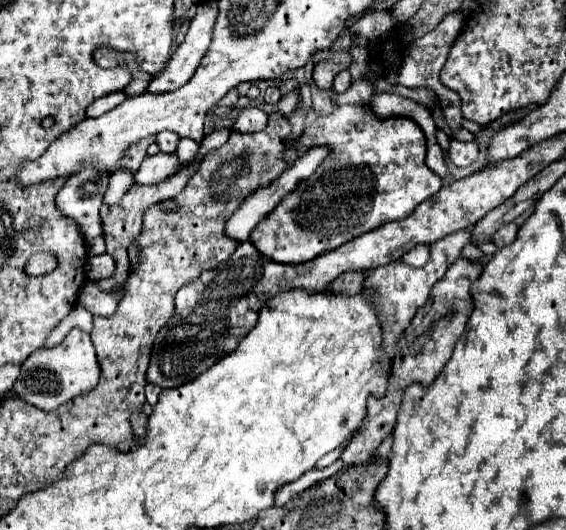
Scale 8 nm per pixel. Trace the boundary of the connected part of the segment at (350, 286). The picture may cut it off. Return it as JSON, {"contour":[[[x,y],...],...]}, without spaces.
{"contour":[[[345,272],[329,286],[329,292],[331,294],[345,294],[345,296],[359,294],[363,288],[363,278],[365,278],[365,272],[359,272],[359,274],[357,272]]]}

